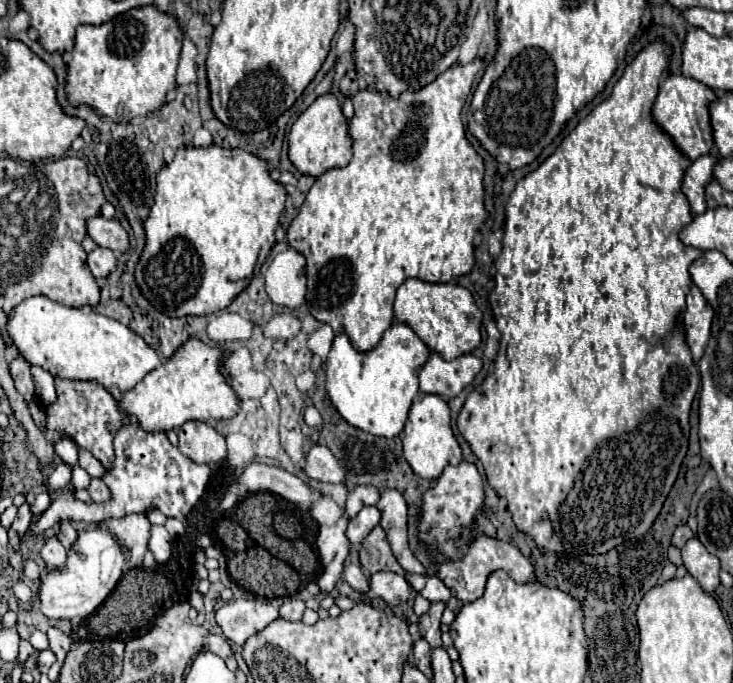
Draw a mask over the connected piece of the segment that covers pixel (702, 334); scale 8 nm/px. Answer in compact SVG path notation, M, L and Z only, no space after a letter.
M691 286L687 294L687 310L683 314L685 330L687 330L687 344L693 352L695 364L699 364L705 344L711 334L711 320L713 320L713 310L709 302L705 302L705 296L697 286Z

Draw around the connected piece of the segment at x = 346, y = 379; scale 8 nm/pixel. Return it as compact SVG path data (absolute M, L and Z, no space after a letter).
M395 322L383 340L367 352L359 352L347 334L337 334L327 354L327 392L339 414L355 428L373 436L395 438L405 426L413 398L419 394L419 370L429 360L429 348L403 322Z

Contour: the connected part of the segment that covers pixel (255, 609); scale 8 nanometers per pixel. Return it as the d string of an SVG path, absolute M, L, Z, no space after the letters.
M239 598L215 612L217 624L235 646L243 646L249 636L257 634L277 618L279 612L265 598Z

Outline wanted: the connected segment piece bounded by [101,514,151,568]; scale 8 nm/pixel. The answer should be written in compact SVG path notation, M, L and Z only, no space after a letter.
M125 514L125 518L107 518L101 522L115 538L121 542L123 548L129 552L131 568L137 568L143 564L143 554L147 550L149 530L151 524L145 514Z

